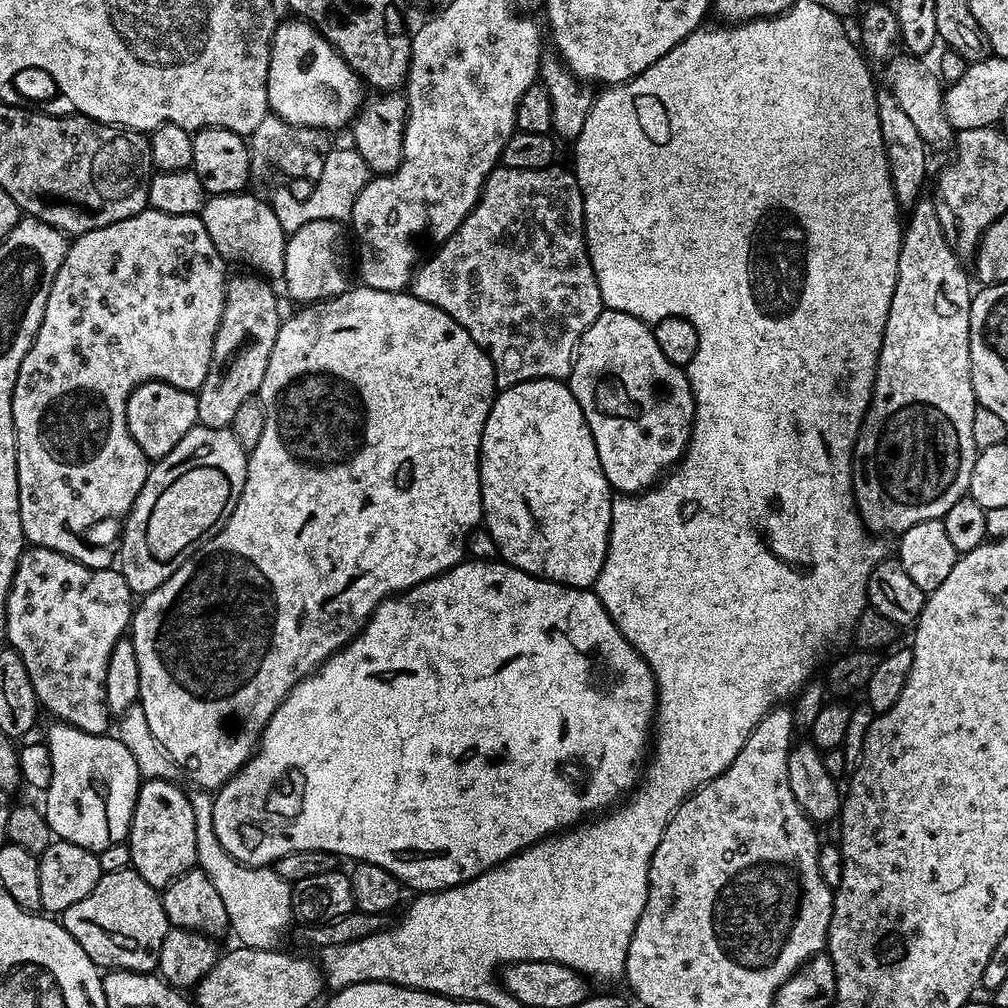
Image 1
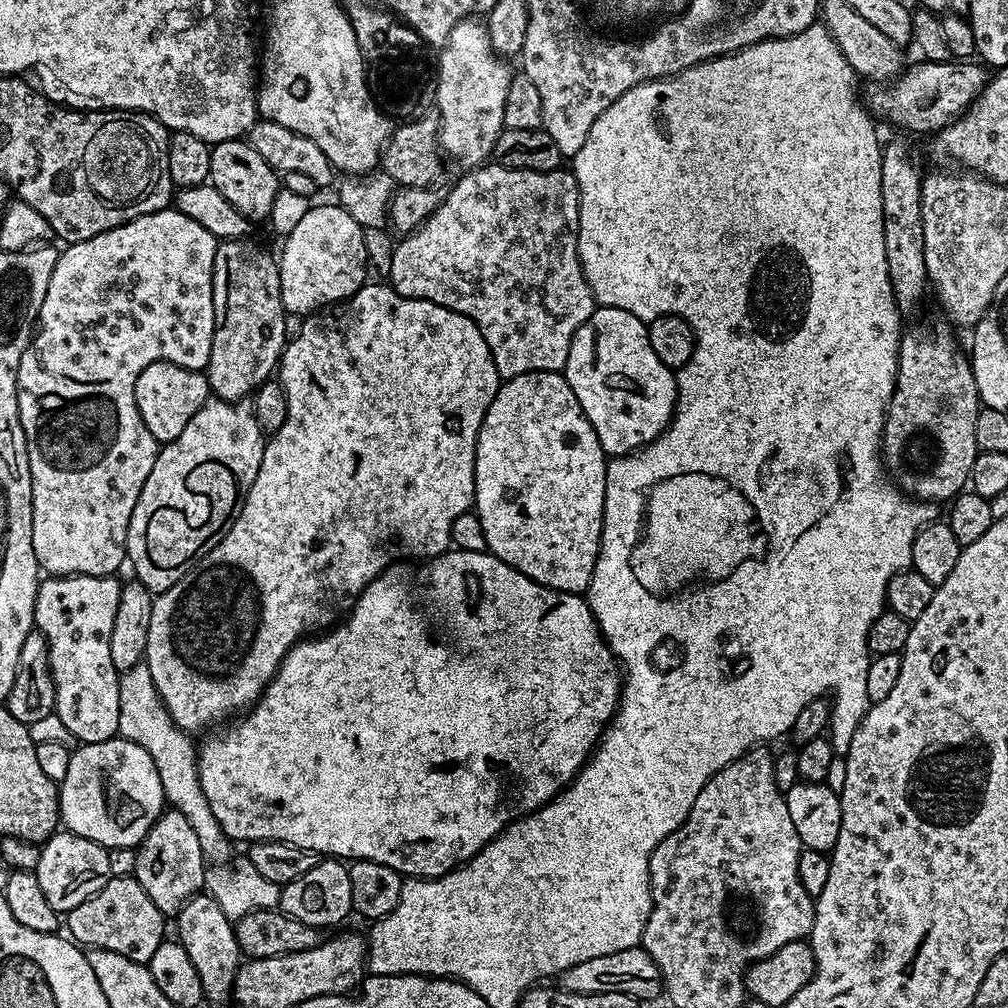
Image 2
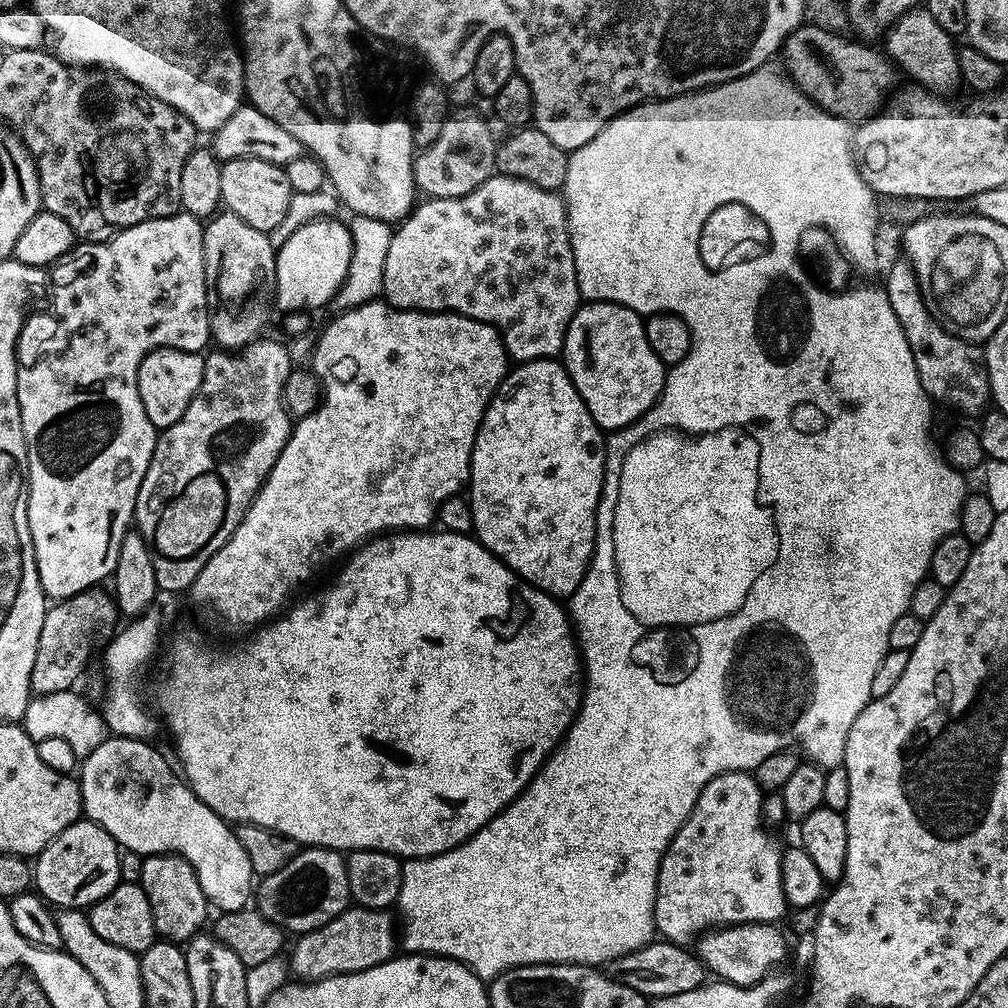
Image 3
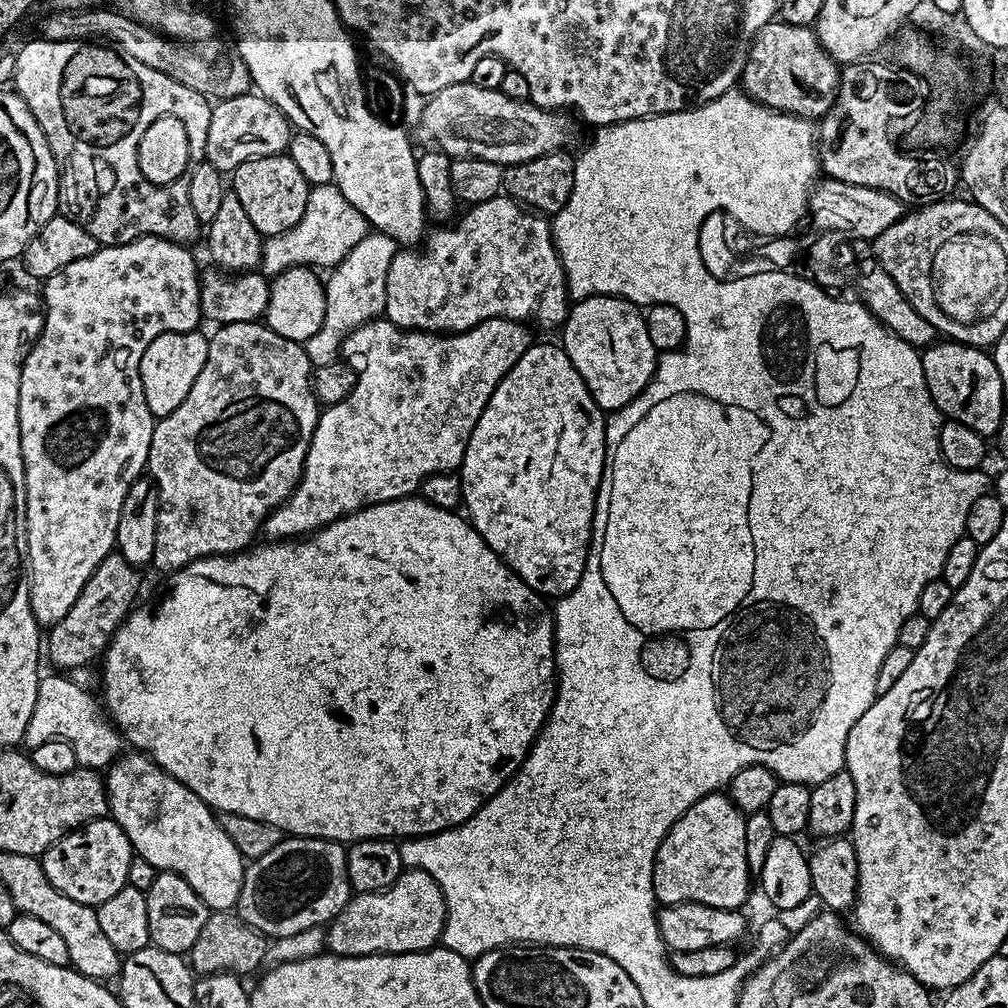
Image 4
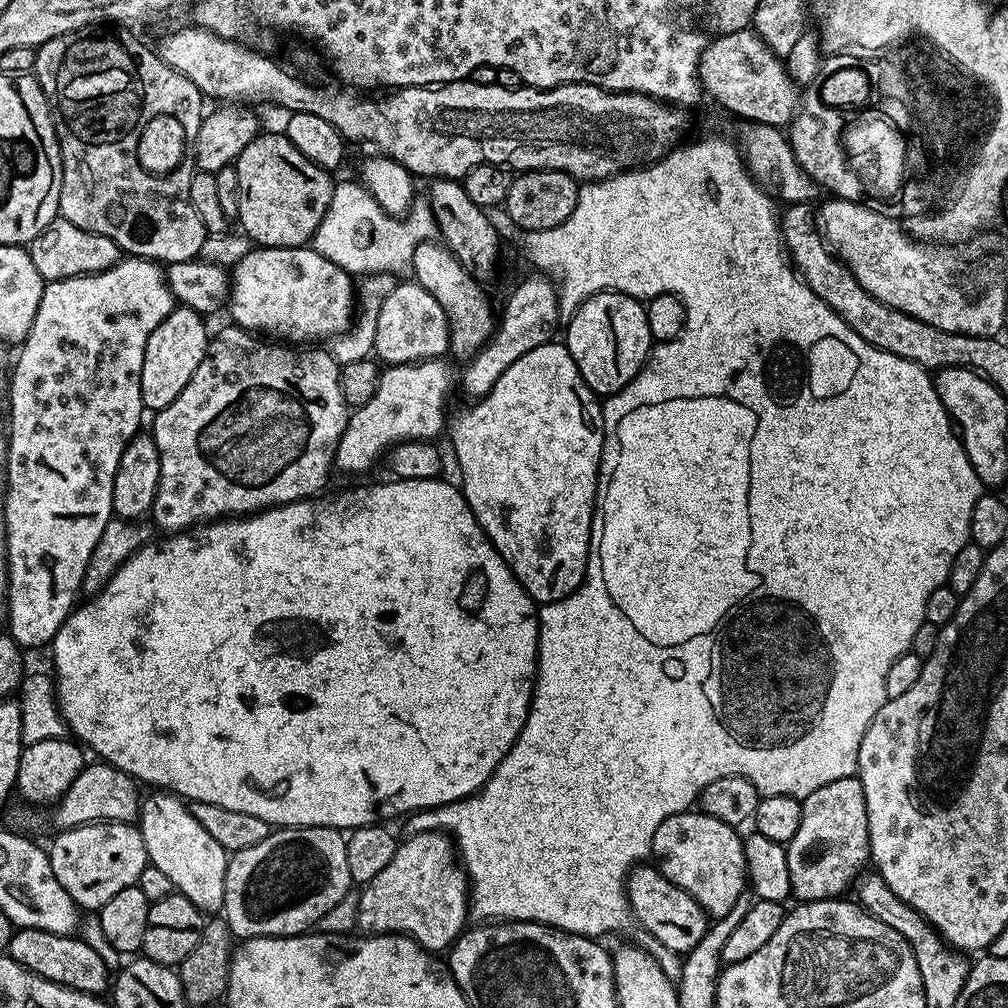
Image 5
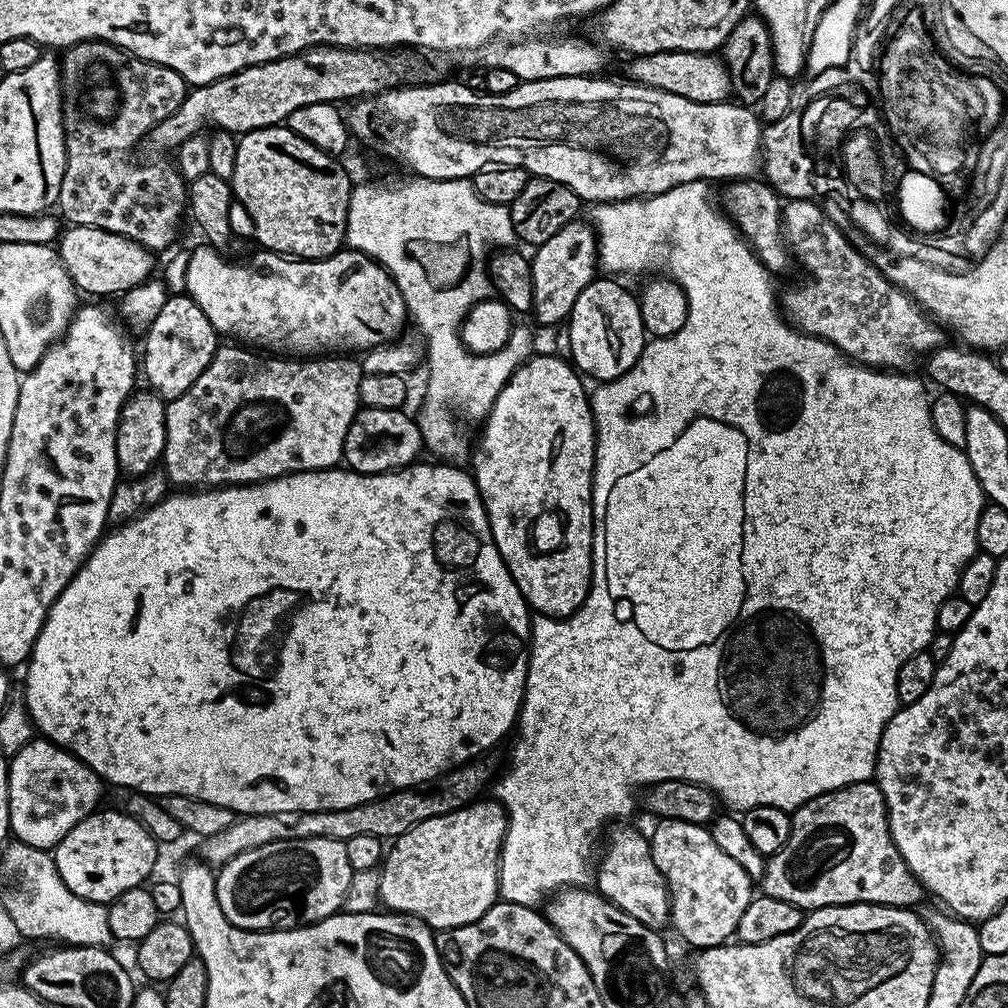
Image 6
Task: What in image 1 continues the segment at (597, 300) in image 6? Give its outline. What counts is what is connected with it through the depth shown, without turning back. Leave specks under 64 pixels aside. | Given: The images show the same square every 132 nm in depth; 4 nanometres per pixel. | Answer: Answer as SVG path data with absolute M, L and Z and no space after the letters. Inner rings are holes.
M601 311L600 317L582 334L566 383L574 398L578 398L578 406L582 406L598 450L598 462L602 462L608 485L617 493L639 494L653 487L687 452L692 423L696 421L688 374L681 365L670 362L662 354L645 321L625 312Z

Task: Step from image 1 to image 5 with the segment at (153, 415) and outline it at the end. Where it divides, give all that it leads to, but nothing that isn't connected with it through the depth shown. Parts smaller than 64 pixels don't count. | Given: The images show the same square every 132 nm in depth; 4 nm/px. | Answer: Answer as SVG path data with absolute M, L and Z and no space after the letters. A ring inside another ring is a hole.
M173 307L172 313L160 323L158 330L150 334L146 342L146 354L142 358L142 402L145 409L159 410L170 406L182 390L186 390L186 382L194 378L194 370L202 362L208 349L210 331L204 325L205 317L192 308Z

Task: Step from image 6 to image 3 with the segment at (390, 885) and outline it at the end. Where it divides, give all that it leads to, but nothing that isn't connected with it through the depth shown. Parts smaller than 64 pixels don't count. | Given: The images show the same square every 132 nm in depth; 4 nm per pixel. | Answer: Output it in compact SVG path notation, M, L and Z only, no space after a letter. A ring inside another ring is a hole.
M349 906L326 926L303 933L292 948L291 975L304 982L315 982L327 976L370 970L370 966L392 959L398 948L398 924L392 914L378 908Z

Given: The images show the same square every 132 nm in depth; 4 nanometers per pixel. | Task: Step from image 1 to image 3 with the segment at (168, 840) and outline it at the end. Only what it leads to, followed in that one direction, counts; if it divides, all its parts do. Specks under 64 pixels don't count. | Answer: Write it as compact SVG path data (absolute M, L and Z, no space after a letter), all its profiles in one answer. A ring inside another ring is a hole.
M170 852L161 856L145 856L139 886L150 902L150 914L154 914L159 939L183 945L201 933L203 928L200 927L204 923L209 923L210 898L202 890L202 882L198 882L198 874L194 874L194 866L190 866L186 858L173 856Z

